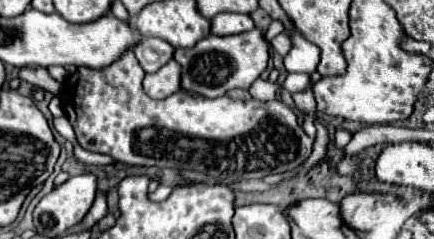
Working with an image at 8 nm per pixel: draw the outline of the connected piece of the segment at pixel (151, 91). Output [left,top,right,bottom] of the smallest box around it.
[143,60,181,100]

